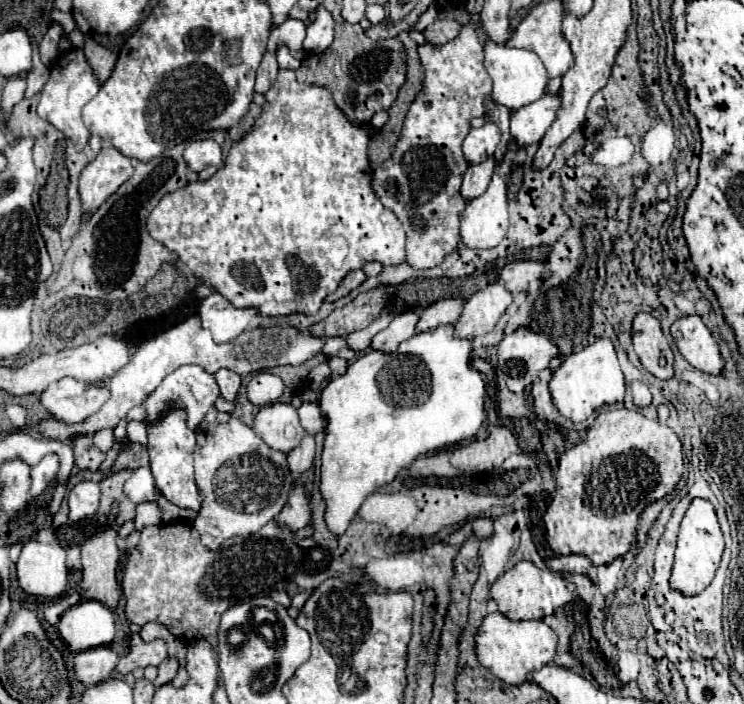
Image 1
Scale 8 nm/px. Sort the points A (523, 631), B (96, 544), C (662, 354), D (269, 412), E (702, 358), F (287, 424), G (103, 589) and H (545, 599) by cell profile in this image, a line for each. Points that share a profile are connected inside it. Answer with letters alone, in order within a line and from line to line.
A
B G
C
D F
E
H

